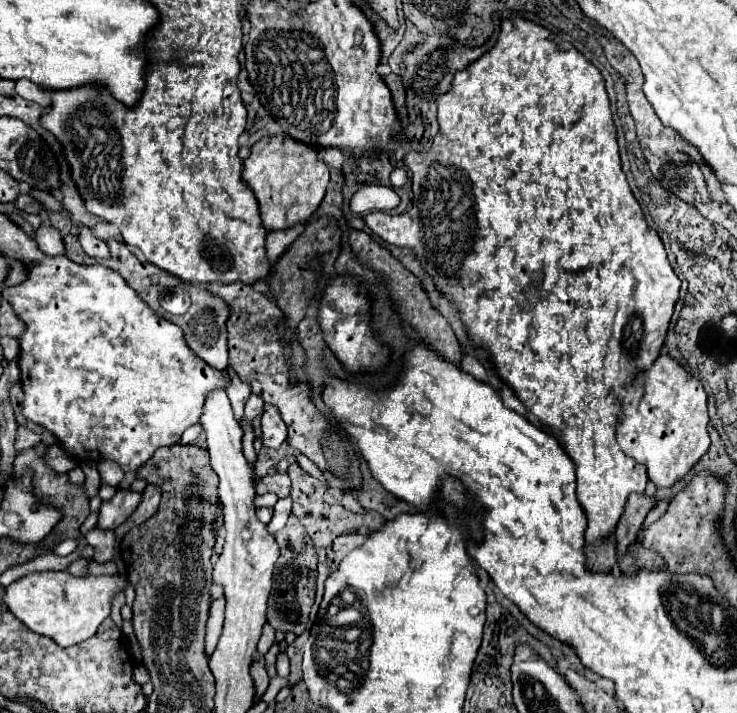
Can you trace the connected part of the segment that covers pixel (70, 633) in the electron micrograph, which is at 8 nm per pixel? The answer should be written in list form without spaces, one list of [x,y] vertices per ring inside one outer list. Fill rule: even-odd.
[[[40,571],[40,573],[26,575],[26,577],[14,581],[10,587],[6,587],[4,603],[30,631],[52,637],[60,647],[70,647],[70,645],[86,641],[90,635],[96,633],[100,623],[106,617],[110,617],[112,599],[116,597],[116,593],[124,591],[128,583],[130,581],[126,581],[126,571],[114,573],[114,575],[82,575],[82,577],[70,575],[68,571]]]

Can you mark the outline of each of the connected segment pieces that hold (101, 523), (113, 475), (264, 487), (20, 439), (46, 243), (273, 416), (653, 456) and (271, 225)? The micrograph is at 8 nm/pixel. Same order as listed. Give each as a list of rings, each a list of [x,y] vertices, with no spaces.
[[[130,489],[116,493],[110,501],[102,503],[96,527],[102,531],[114,531],[134,513],[138,503],[140,503],[140,493],[134,493]]]
[[[98,461],[98,471],[100,471],[100,477],[102,477],[102,483],[112,485],[112,487],[118,487],[118,483],[124,477],[122,469],[118,469],[118,465],[112,463],[112,461]]]
[[[276,473],[276,475],[266,475],[258,479],[256,483],[256,493],[276,493],[278,497],[288,497],[290,493],[290,477],[286,473]]]
[[[20,427],[18,429],[18,435],[16,435],[16,449],[18,451],[30,449],[30,447],[38,447],[38,445],[40,445],[40,437],[36,433],[32,433],[26,427]]]
[[[40,211],[38,215],[40,215],[42,223],[40,223],[40,227],[34,231],[36,243],[40,245],[40,249],[42,249],[46,255],[62,255],[62,253],[64,253],[64,243],[62,243],[60,233],[58,233],[52,225],[48,225],[50,221],[48,221],[48,213],[46,213],[46,211]]]
[[[272,405],[264,407],[264,415],[262,415],[262,441],[266,447],[270,449],[278,449],[284,441],[286,441],[286,425],[284,421],[278,417],[278,409]]]
[[[662,353],[646,373],[636,377],[624,397],[620,421],[618,443],[622,451],[646,465],[648,477],[656,487],[672,487],[710,447],[706,391],[696,377],[666,353]]]
[[[282,133],[264,137],[252,147],[242,179],[258,199],[262,225],[268,231],[280,231],[306,221],[318,209],[328,185],[328,165],[318,157],[318,151]]]

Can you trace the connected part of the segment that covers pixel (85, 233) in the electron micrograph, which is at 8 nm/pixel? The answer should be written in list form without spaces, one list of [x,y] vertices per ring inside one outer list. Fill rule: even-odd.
[[[80,225],[80,227],[74,229],[74,233],[78,235],[78,241],[80,241],[82,249],[84,249],[88,255],[92,255],[92,257],[100,257],[100,259],[108,259],[108,257],[110,257],[108,243],[102,241],[102,239],[98,239],[98,237],[94,237],[92,231],[90,231],[88,227]]]

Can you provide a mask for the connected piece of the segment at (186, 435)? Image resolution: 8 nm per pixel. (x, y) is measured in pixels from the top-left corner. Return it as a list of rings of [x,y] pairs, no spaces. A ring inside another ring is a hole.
[[[197,423],[196,425],[193,425],[192,427],[189,427],[188,429],[186,429],[186,431],[184,431],[179,443],[181,445],[191,444],[199,437],[202,431],[203,431],[203,428],[199,423]]]

